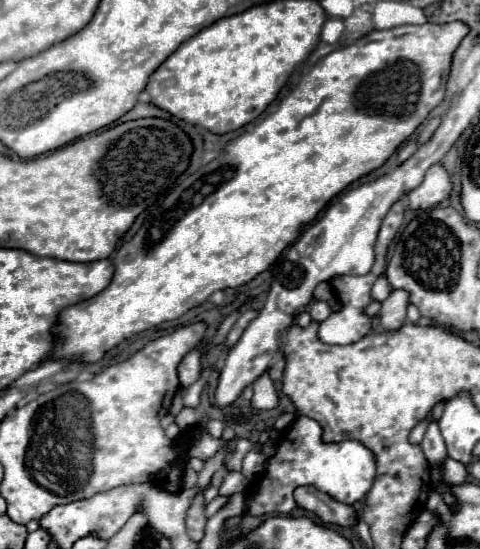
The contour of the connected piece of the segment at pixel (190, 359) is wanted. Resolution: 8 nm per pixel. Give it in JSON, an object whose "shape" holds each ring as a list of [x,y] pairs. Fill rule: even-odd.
{"shape":[[[197,349],[189,351],[181,359],[181,363],[177,367],[177,375],[179,375],[179,383],[183,387],[189,387],[199,379],[199,375],[201,375],[201,353]]]}

